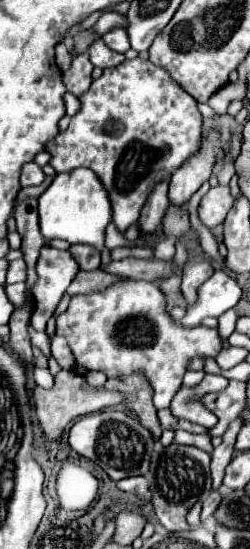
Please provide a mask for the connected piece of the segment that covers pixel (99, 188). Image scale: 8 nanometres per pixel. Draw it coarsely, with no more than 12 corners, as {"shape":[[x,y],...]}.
{"shape":[[57,173],[39,197],[47,241],[85,243],[107,259],[113,215],[99,177]]}

